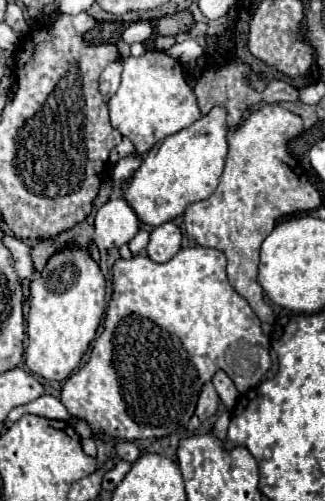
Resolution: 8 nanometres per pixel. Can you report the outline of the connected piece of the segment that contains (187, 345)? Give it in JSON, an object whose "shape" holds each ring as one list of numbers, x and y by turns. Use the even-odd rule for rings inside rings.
{"shape":[[185,247,181,249,171,261,167,263,155,263,151,261,147,255,133,255,131,259,117,259,113,263,113,295,111,295,111,301,107,305,107,311,105,311,105,323,103,323,103,331,101,335,95,339,93,343,93,349,91,349,91,357,87,361,87,365,83,365,79,371,75,371,67,383,63,385,61,389,61,395,59,395,59,401,67,407,67,411,73,415,73,417,81,417,85,419,91,429,93,429,93,435,107,435,109,441,117,441,117,439,157,439,157,437,165,437,169,433,175,433,175,431,183,431,189,423,189,419,193,417,193,411,195,411,195,403,197,403,197,397,201,393,201,387,205,381,211,381,213,373,223,369,235,383,235,387,245,393,253,387,259,385,259,381,263,379,265,371,269,369,271,365,271,357,269,357,269,337,263,335,263,329,261,329,261,321,259,317,253,313,253,309,249,307,249,303,239,297,229,281,227,281,227,273,225,273,225,255,217,249,205,249,205,247]]}

